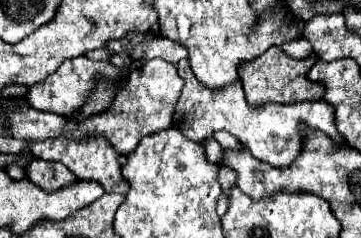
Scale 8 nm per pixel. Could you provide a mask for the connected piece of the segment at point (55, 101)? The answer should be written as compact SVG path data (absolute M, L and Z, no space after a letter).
M79 56L79 58L71 58L71 60L63 62L61 68L55 74L45 78L45 82L31 86L29 94L27 94L27 100L29 100L31 108L35 108L35 110L55 112L55 114L67 118L67 116L77 114L85 106L85 102L89 100L89 96L95 90L97 82L111 82L113 84L113 92L117 94L121 88L125 88L127 78L129 78L129 72L127 70L119 70L109 60L93 62L93 60L85 58L85 56Z

